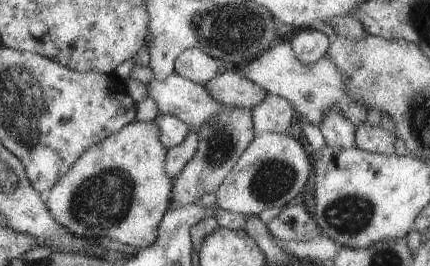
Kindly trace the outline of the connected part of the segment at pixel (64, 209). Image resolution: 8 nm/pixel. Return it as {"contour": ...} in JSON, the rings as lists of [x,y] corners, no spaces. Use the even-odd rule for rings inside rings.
{"contour":[[[154,121],[128,123],[93,147],[86,149],[72,168],[45,194],[45,205],[53,221],[68,229],[73,235],[98,241],[103,237],[113,239],[135,250],[156,242],[158,227],[169,211],[173,183],[166,174],[167,148],[159,139]]]}

